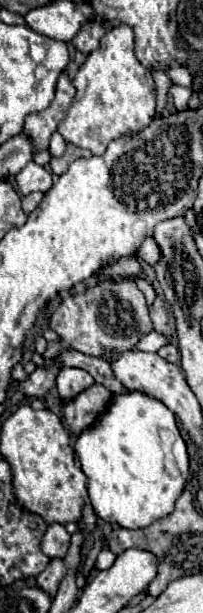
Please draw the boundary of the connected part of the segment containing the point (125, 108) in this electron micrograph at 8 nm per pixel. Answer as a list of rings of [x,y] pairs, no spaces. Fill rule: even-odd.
[[[118,25],[106,31],[100,47],[88,55],[74,77],[74,101],[58,133],[66,143],[88,149],[94,155],[104,155],[110,141],[130,133],[140,133],[154,119],[156,89],[148,69],[134,57],[134,31],[128,25]]]

